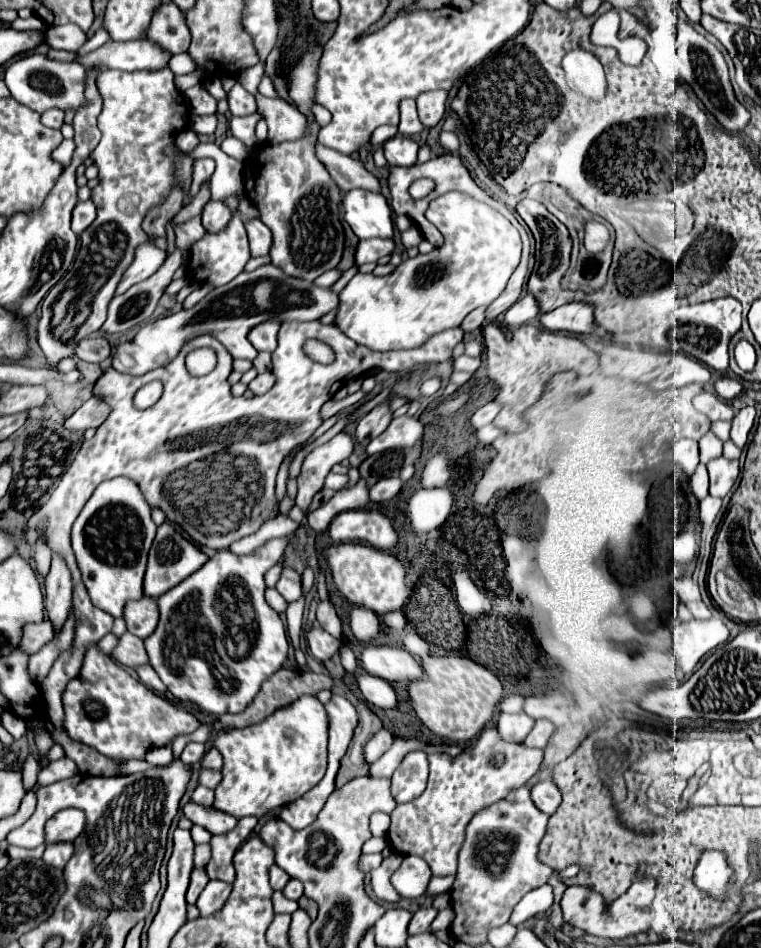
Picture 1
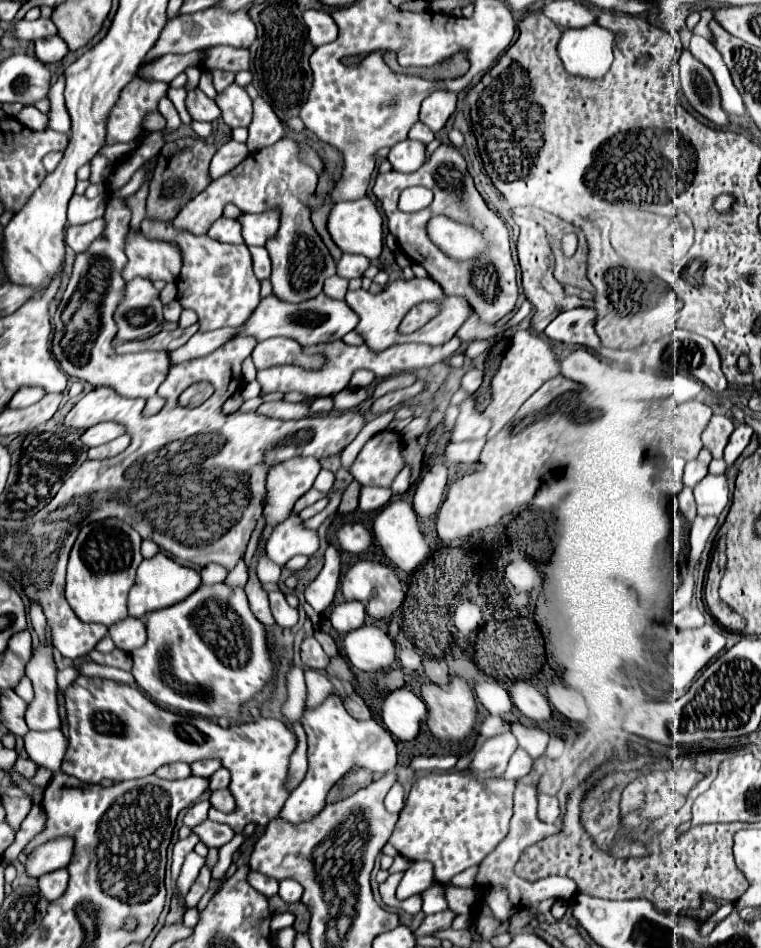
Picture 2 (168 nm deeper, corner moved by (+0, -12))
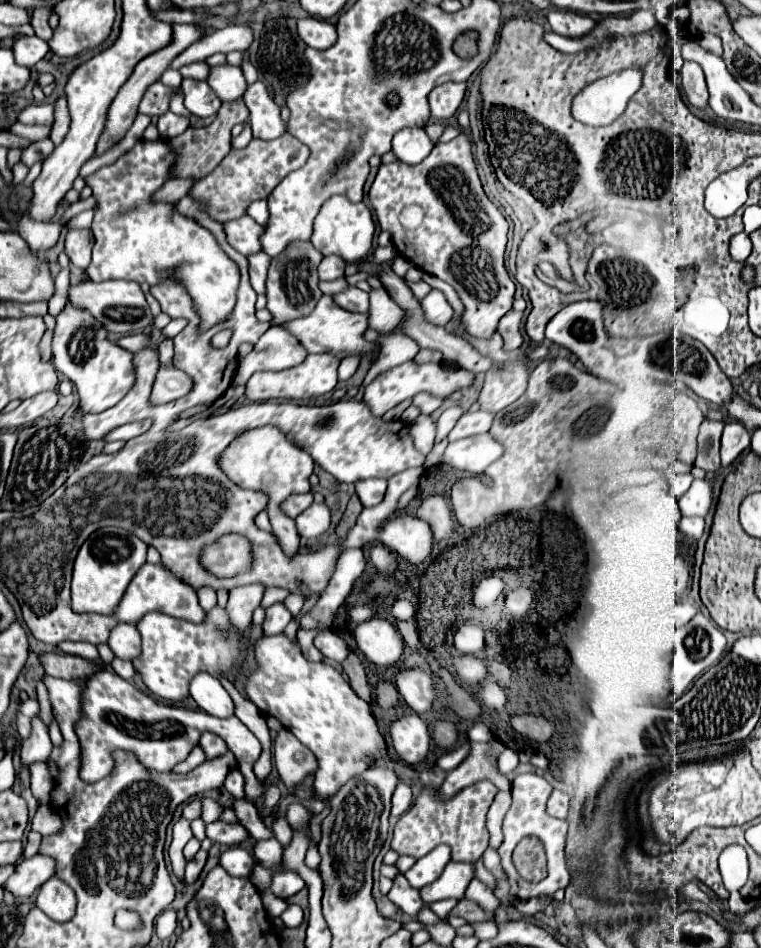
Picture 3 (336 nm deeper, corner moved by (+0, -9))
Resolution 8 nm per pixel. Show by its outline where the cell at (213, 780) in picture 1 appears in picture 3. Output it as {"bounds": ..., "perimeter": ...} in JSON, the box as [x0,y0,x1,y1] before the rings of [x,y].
{"bounds":[234,799,274,839],"perimeter":[[[238,799],[234,805],[234,811],[238,815],[238,821],[250,831],[254,839],[272,839],[274,831],[264,823],[264,819],[258,815],[258,809],[254,803],[248,803],[246,799]]]}

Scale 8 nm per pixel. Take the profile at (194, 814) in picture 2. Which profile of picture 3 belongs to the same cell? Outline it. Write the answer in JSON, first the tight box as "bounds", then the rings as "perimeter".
{"bounds":[182,799,200,819],"perimeter":[[[190,799],[186,805],[184,805],[184,813],[182,813],[186,819],[198,819],[200,817],[200,799]]]}

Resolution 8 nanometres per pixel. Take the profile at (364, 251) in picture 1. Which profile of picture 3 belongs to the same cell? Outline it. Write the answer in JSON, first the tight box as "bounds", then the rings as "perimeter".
{"bounds":[318,257,344,281],"perimeter":[[[324,257],[322,263],[318,265],[318,277],[320,281],[332,281],[332,279],[338,279],[338,277],[344,277],[344,261],[342,257]]]}

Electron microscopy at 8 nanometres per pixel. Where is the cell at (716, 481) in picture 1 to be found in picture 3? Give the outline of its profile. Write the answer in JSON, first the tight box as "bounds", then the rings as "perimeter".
{"bounds":[678,479,712,517],"perimeter":[[[698,479],[690,485],[690,489],[678,499],[680,513],[690,517],[690,515],[700,515],[704,517],[712,505],[712,485],[706,479]]]}

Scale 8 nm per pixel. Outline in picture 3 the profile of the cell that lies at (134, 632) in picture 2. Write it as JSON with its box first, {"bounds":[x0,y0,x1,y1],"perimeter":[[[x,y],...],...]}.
{"bounds":[108,623,142,661],"perimeter":[[[118,623],[110,633],[108,645],[114,651],[114,655],[124,661],[134,661],[134,657],[138,657],[138,653],[142,651],[140,633],[136,625],[130,623]]]}

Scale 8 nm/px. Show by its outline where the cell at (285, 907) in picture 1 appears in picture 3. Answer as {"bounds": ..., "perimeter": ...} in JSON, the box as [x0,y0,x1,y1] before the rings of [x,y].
{"bounds":[280,905,302,927],"perimeter":[[[290,905],[286,911],[282,913],[280,918],[286,927],[298,927],[302,923],[302,909],[298,905]]]}

